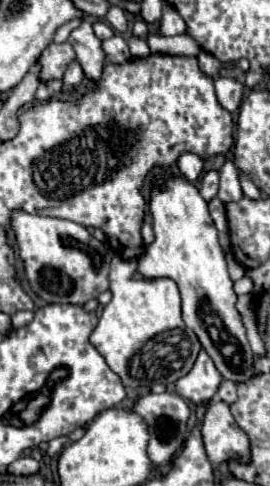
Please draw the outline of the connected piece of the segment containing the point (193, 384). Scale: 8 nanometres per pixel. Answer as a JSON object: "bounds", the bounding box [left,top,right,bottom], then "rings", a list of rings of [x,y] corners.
{"bounds":[176,349,222,403],"rings":[[[202,349],[192,371],[176,381],[176,391],[194,403],[206,403],[216,395],[218,385],[222,383],[222,373],[216,369],[210,355]]]}

